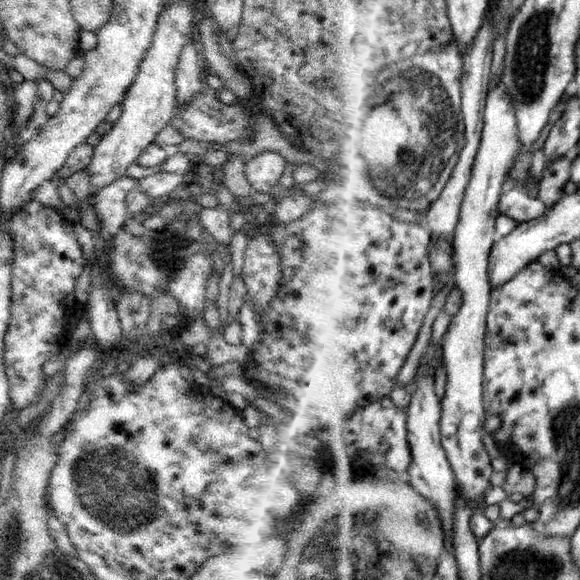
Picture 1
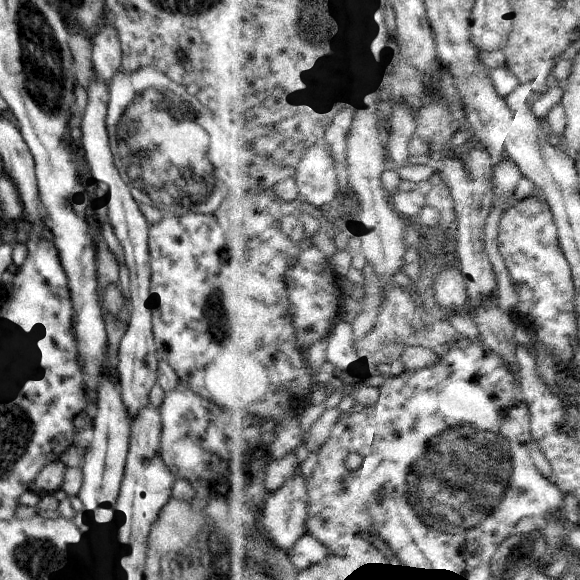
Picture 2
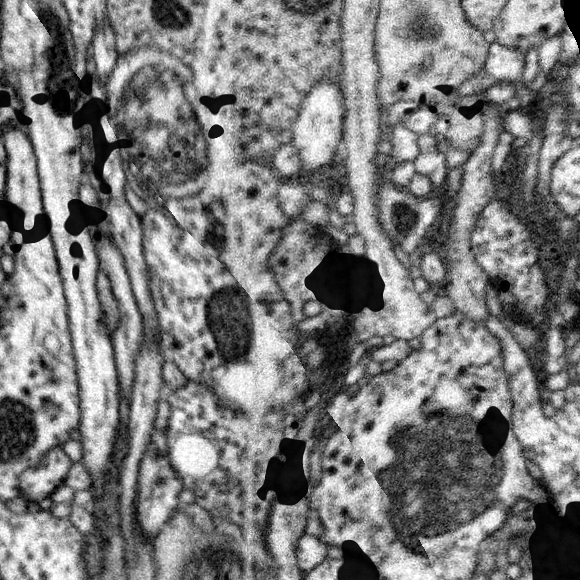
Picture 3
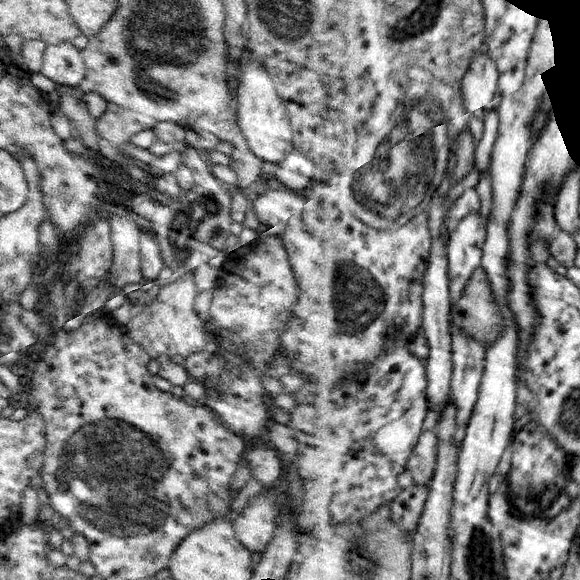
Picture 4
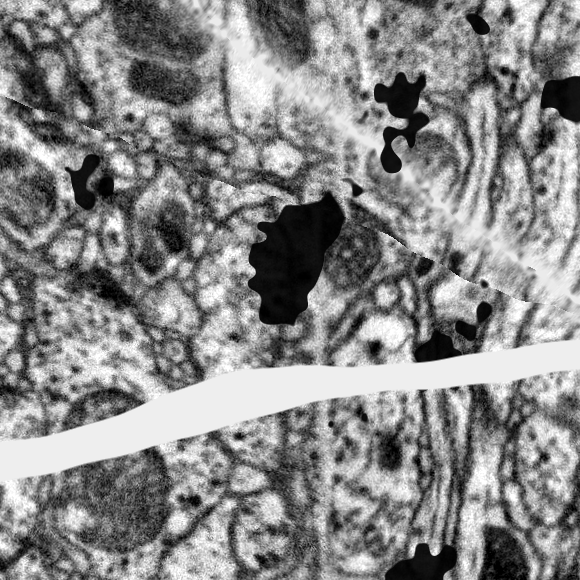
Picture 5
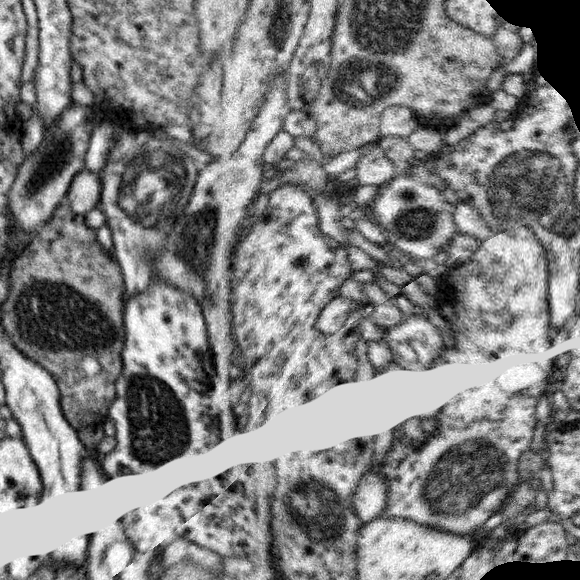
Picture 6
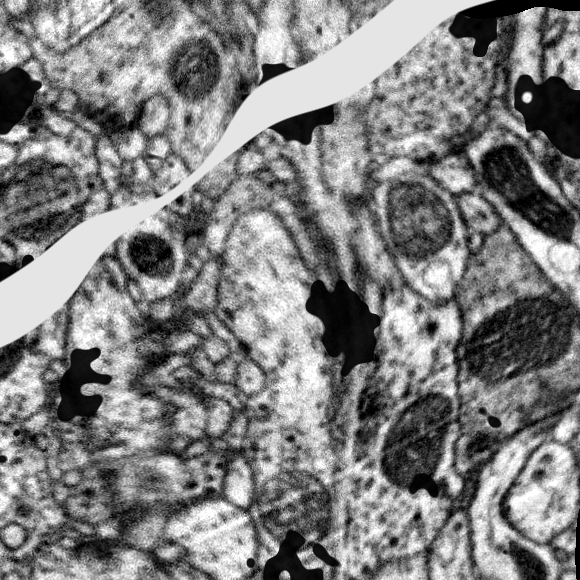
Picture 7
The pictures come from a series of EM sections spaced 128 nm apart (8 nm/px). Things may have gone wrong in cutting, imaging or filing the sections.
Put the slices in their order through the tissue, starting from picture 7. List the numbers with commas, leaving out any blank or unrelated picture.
7, 6, 5, 4, 3, 2, 1

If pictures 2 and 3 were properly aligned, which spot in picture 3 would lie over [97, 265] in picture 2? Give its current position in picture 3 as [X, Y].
[102, 266]

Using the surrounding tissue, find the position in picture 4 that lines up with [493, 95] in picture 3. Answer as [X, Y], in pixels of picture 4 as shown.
[82, 100]

